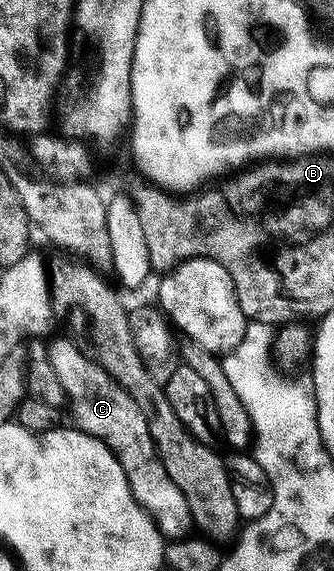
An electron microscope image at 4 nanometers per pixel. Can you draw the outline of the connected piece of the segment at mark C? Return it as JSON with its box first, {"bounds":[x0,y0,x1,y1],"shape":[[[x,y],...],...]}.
{"bounds":[49,338,194,539],"shape":[[[58,338],[55,342],[51,341],[49,347],[52,368],[56,368],[60,384],[64,384],[68,410],[74,413],[74,418],[78,421],[75,422],[77,429],[98,438],[118,458],[132,496],[158,523],[158,531],[163,539],[187,537],[194,526],[188,500],[184,500],[184,492],[180,492],[180,488],[172,484],[164,464],[158,458],[154,441],[148,432],[148,424],[140,408],[136,408],[136,400],[132,400],[132,396],[128,396],[128,392],[124,392],[118,381],[110,377],[93,357],[85,358],[76,343]]]}

